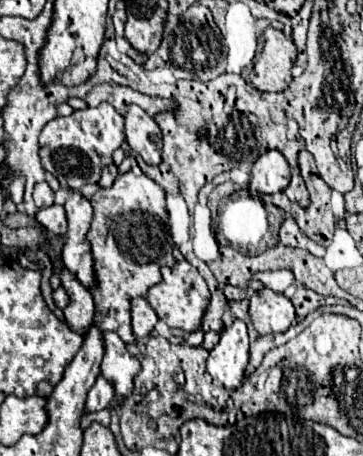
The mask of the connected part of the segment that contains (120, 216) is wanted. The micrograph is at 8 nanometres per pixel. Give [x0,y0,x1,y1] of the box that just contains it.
[88,172,172,342]

